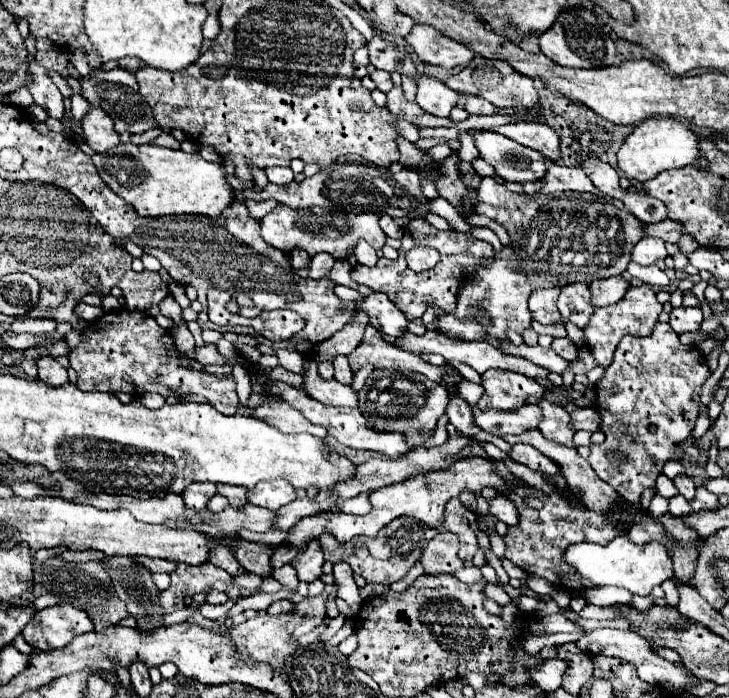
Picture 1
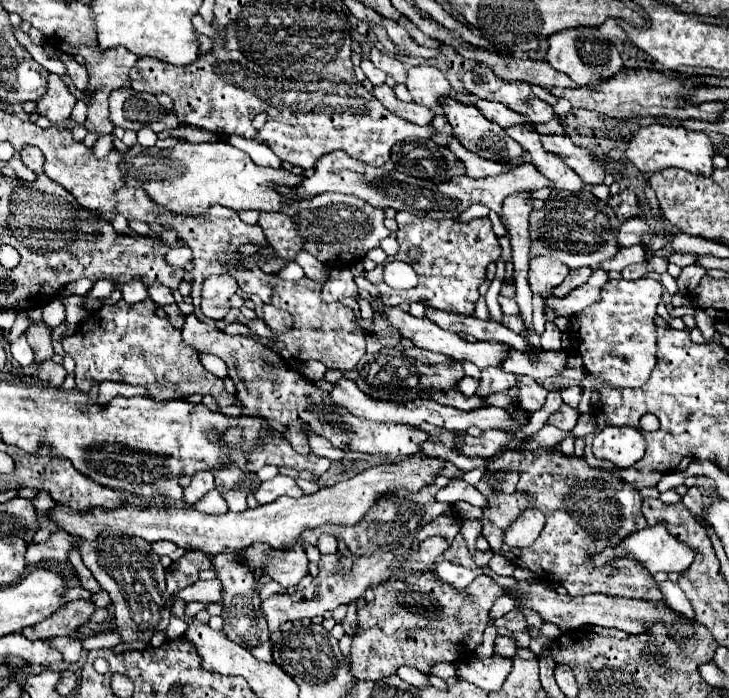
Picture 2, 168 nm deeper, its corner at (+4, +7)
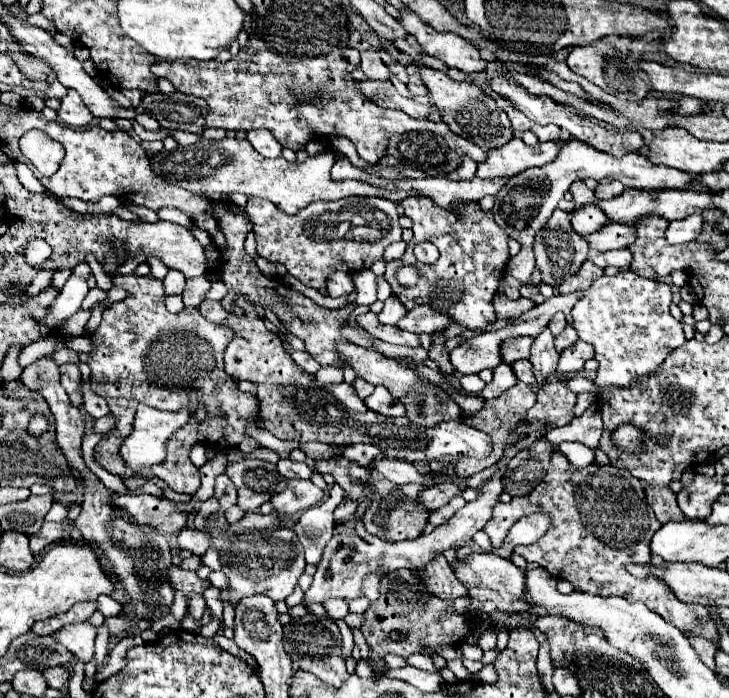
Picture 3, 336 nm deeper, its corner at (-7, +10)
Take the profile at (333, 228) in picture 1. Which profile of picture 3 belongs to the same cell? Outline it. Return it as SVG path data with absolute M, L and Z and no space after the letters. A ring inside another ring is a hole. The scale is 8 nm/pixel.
M348 197L340 201L316 201L296 215L284 213L280 207L264 199L248 199L246 211L254 223L256 251L268 261L282 263L290 275L304 285L326 293L326 277L330 271L356 273L368 269L384 249L402 239L396 203L384 197Z

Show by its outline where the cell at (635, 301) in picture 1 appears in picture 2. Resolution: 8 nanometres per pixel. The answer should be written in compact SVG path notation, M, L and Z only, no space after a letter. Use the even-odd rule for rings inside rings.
M639 278L633 282L609 280L601 286L599 302L571 318L571 338L575 342L575 350L579 348L583 356L587 372L581 380L583 398L577 406L581 414L587 414L599 400L595 380L609 388L639 388L649 380L657 364L655 310L661 294L663 286L655 278Z

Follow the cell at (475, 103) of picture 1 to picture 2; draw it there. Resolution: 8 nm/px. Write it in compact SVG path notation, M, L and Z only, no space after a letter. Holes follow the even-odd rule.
M477 100L475 102L477 108L481 108L481 112L485 112L485 116L493 122L497 122L501 128L511 128L511 126L527 126L531 124L525 116L515 114L511 108L507 108L505 104L499 102L489 102L489 100Z

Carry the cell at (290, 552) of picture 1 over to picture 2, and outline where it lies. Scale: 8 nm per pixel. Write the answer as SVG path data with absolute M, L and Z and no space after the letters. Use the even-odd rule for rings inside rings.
M235 554L229 556L215 556L215 572L217 578L223 584L223 632L229 640L241 644L247 648L257 660L271 662L271 640L269 640L269 630L267 630L267 620L265 614L261 612L261 598L255 594L255 578L251 572L245 572L241 568L241 562L237 560Z

